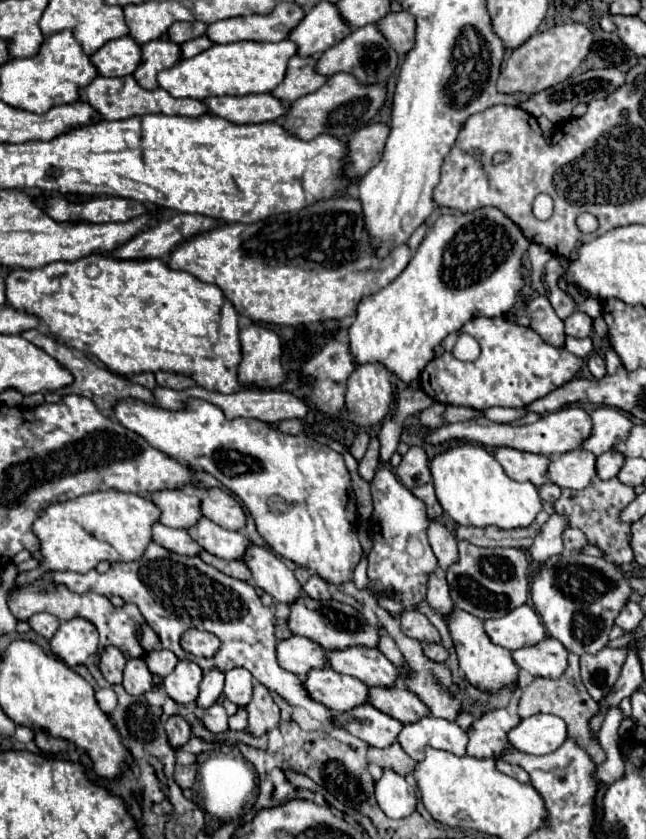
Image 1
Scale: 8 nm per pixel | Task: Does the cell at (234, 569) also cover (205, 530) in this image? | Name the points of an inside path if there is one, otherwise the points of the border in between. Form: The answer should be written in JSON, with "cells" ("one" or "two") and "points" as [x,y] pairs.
{"cells":"two","points":[[203,551],[207,551],[209,552],[209,554],[213,554],[213,556],[223,558],[223,560],[244,561]]}

